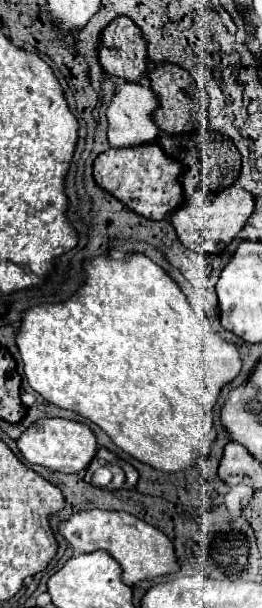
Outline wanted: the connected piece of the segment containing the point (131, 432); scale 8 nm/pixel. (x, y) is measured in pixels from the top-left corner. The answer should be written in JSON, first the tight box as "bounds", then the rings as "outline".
{"bounds":[17,253,241,473],"outline":[[[133,253],[133,255],[129,255],[127,261],[117,261],[111,257],[95,257],[85,263],[85,271],[87,271],[87,283],[69,301],[65,301],[61,305],[33,307],[23,315],[21,331],[17,333],[17,345],[19,345],[21,359],[25,363],[25,375],[27,375],[31,389],[37,391],[47,403],[53,403],[61,409],[73,409],[77,415],[99,425],[119,449],[123,449],[125,453],[129,453],[133,459],[137,459],[141,463],[147,463],[147,465],[151,465],[159,471],[167,471],[167,473],[177,473],[181,469],[195,467],[211,453],[211,445],[217,439],[217,433],[213,427],[213,409],[219,399],[219,393],[241,371],[241,359],[239,359],[237,347],[223,341],[211,329],[207,319],[199,319],[193,313],[193,309],[189,307],[189,301],[185,299],[185,295],[181,293],[177,283],[145,255]]]}

